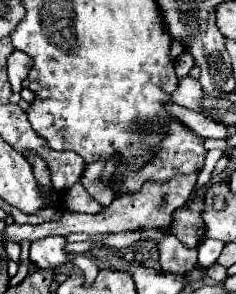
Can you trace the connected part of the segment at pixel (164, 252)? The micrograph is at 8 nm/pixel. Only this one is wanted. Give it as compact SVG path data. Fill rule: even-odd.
M146 230L146 238L154 238L160 248L160 268L162 272L172 274L186 274L194 268L198 260L196 248L186 248L176 236L158 232L158 230Z

